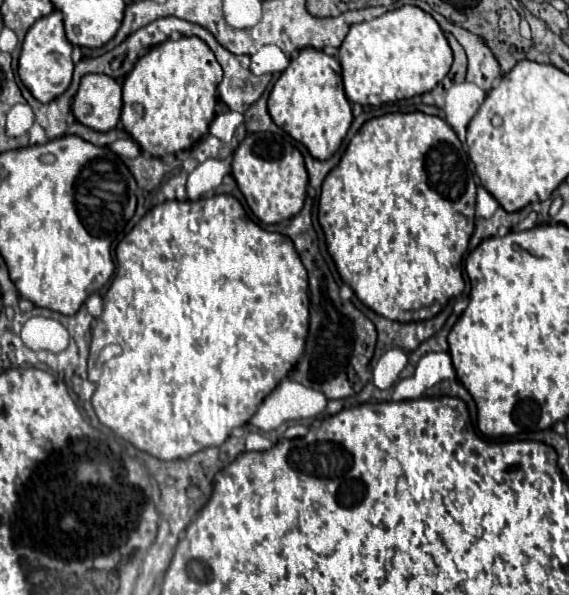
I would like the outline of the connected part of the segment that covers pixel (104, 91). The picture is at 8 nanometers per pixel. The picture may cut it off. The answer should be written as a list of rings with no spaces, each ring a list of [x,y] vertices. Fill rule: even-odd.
[[[85,75],[73,99],[71,111],[81,125],[105,133],[117,127],[121,107],[121,85],[113,77]]]

